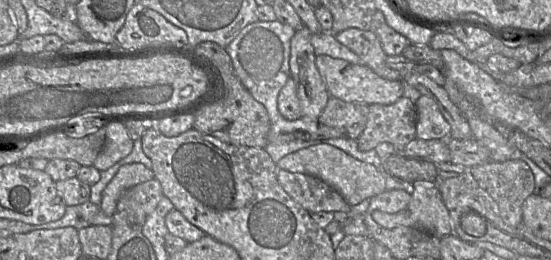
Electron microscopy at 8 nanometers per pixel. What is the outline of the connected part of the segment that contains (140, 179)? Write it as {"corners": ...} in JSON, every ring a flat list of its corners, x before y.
{"corners":[[141,163,125,164,119,168,102,193,100,210,107,216,115,213,117,202,128,189,154,178,152,169]]}

